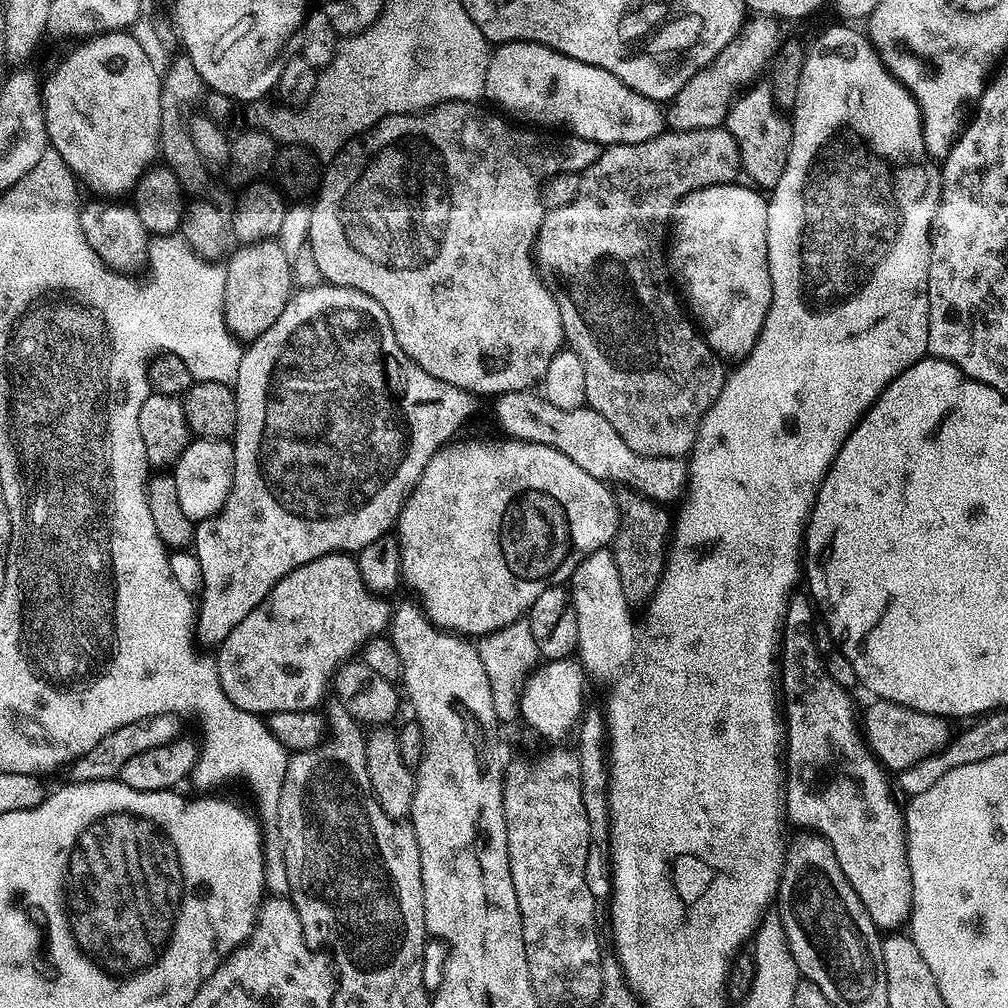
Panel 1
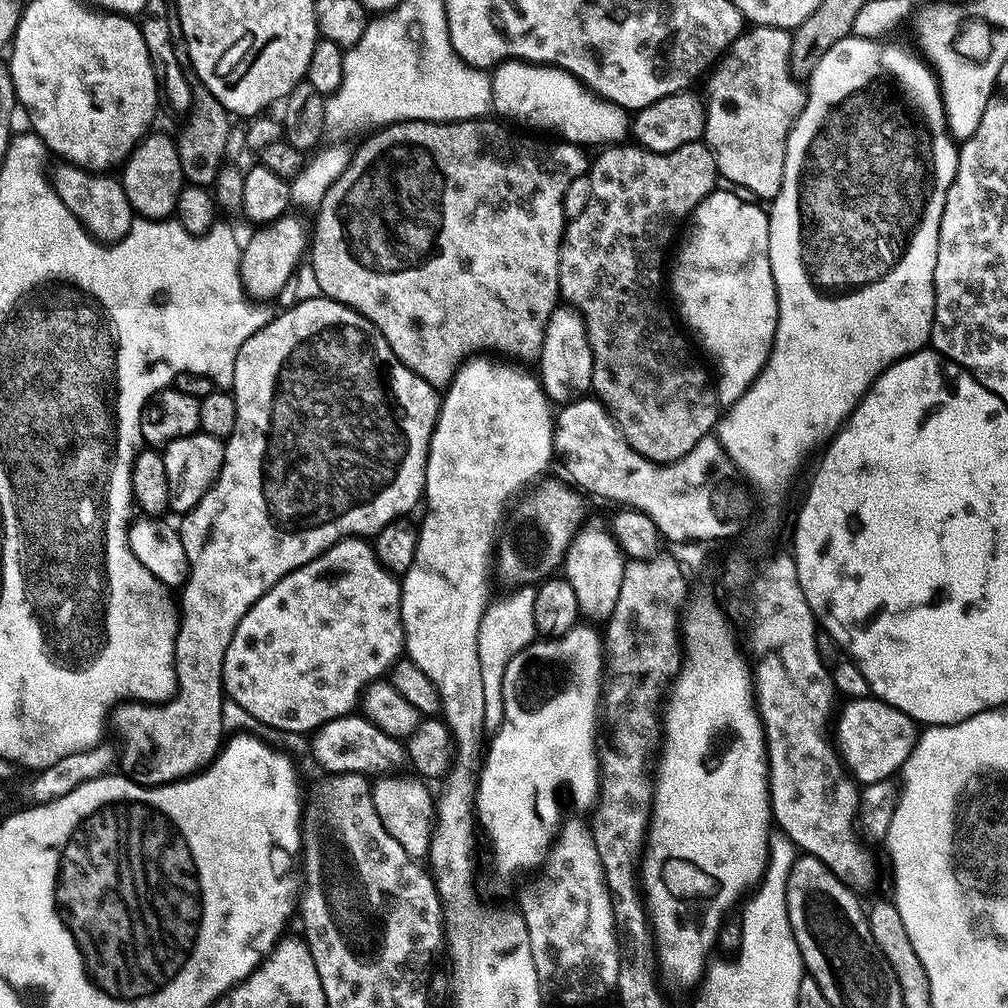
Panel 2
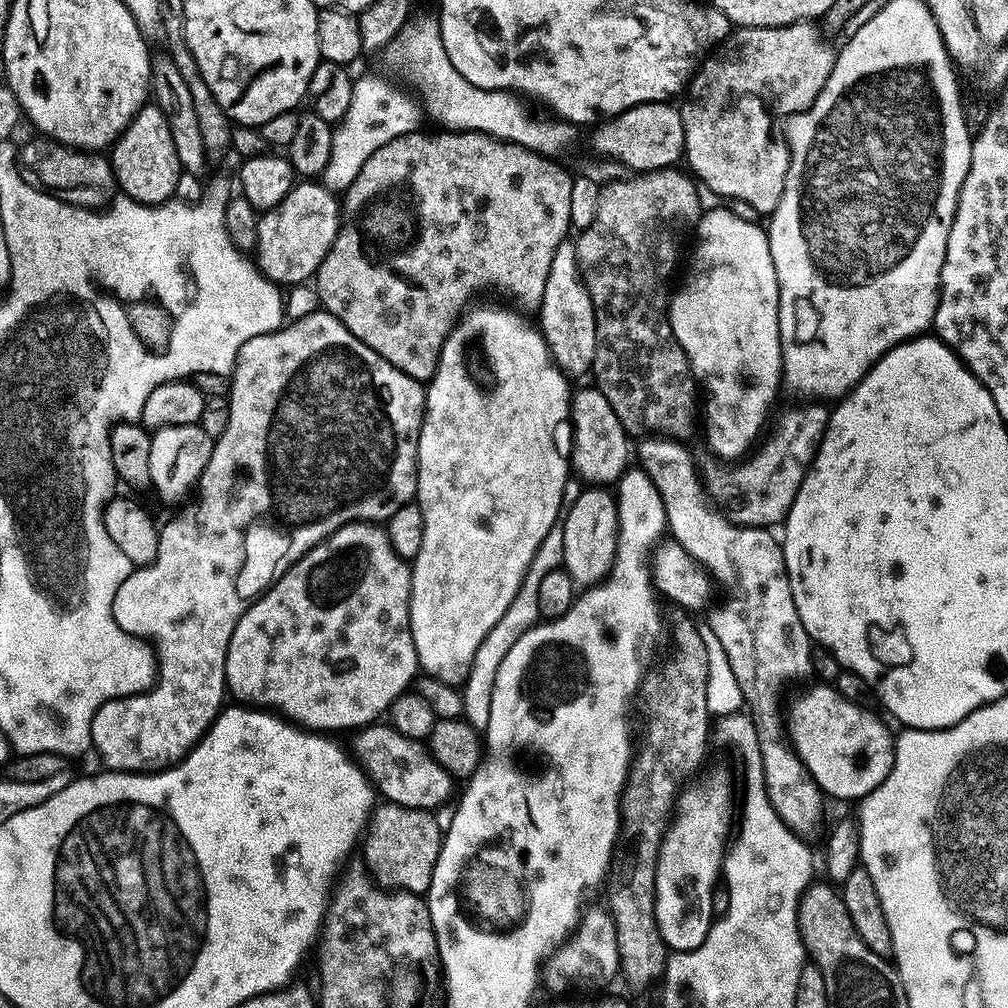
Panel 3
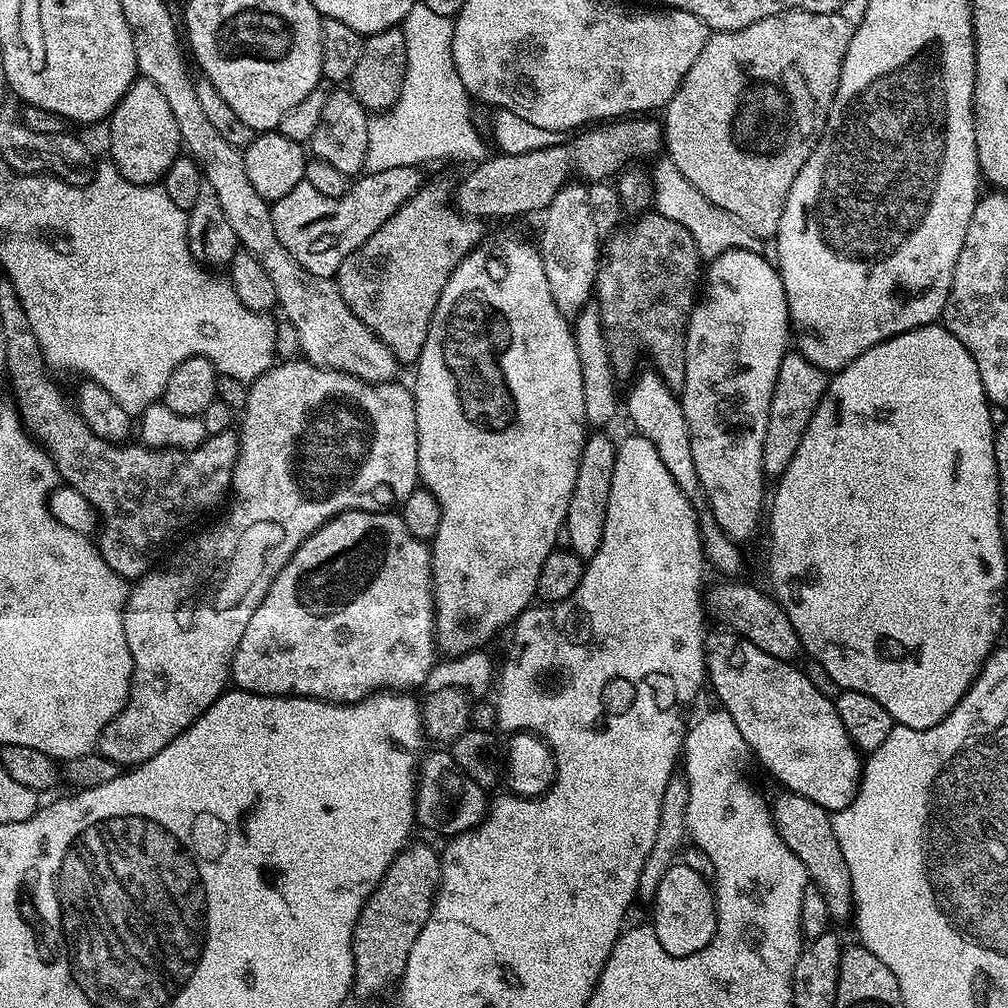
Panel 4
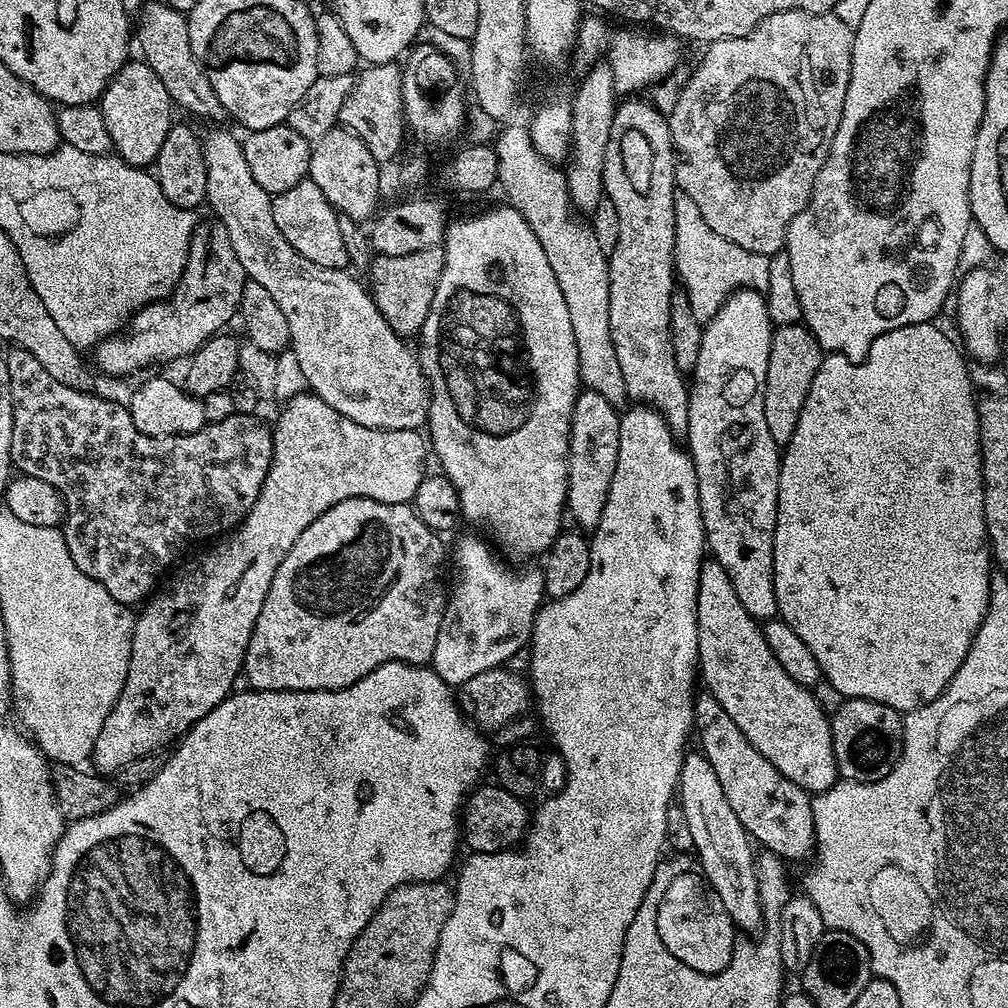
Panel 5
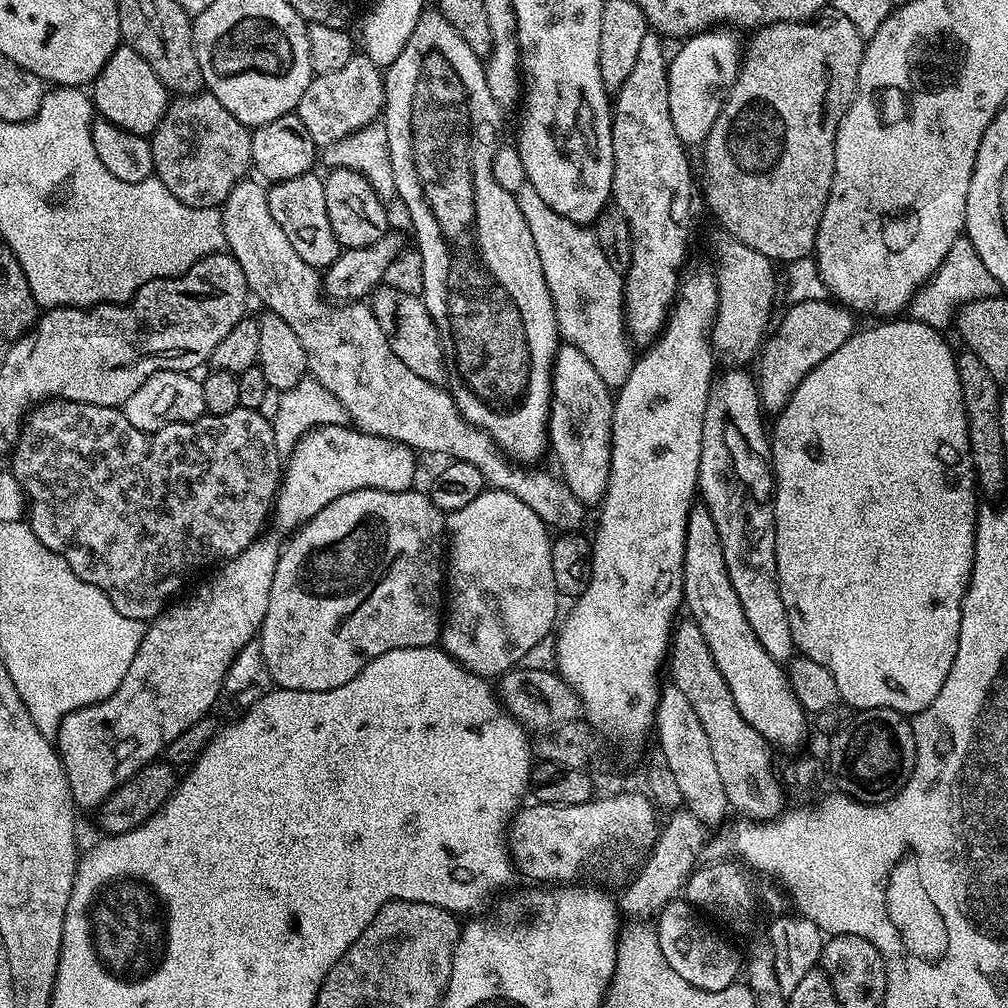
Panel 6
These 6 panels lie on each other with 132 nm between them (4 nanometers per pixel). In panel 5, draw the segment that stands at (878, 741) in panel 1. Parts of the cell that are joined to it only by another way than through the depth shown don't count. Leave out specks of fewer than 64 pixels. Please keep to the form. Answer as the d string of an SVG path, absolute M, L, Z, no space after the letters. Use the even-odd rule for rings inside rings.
M705 559L700 565L698 578L698 672L707 695L713 696L734 718L734 726L742 730L742 734L774 765L783 776L790 778L800 788L805 788L809 794L825 792L835 786L838 779L834 746L832 745L832 721L829 713L824 713L822 705L816 701L816 692L804 688L774 658L770 646L766 642L761 625L750 614L746 614L746 606L738 602L738 594L734 594L734 586L730 582L730 574L722 570L718 561Z

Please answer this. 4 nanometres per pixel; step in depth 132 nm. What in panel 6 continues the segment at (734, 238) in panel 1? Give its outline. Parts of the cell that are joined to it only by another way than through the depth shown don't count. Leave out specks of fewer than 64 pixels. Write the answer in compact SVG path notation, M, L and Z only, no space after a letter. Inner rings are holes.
M743 367L729 368L721 371L713 379L712 389L706 402L706 418L702 422L698 496L703 507L710 510L710 518L714 518L714 526L718 526L718 538L722 538L726 570L730 574L734 591L738 593L738 602L742 602L742 610L746 610L746 622L750 622L750 630L754 630L758 642L762 642L762 650L766 650L770 658L787 662L793 659L796 643L792 641L786 606L782 606L782 594L776 583L776 547L774 546L776 509L772 493L774 477L770 459L770 440L765 435L766 424L764 428L763 422L760 421L760 416L762 417L760 394L756 390L753 373L744 371L748 370Z

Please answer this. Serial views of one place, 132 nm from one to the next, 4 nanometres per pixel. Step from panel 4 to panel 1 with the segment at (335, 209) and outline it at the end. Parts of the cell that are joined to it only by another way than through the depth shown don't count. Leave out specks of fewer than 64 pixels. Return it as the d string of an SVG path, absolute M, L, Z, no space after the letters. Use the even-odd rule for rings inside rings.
M279 239L240 244L227 257L224 320L228 330L241 342L258 339L274 322L294 295L294 266L286 258L286 250Z

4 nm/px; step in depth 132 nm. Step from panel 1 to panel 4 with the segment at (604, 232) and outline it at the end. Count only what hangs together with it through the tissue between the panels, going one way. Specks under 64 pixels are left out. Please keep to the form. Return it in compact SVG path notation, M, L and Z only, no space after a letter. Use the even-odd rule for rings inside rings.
M655 210L645 211L637 216L640 217L628 229L625 227L613 232L607 241L602 252L600 269L596 271L594 300L600 309L613 372L635 373L636 359L641 352L644 356L652 356L651 367L670 387L680 390L683 389L686 378L688 316L698 299L698 285L702 280L702 257L685 226L660 216Z

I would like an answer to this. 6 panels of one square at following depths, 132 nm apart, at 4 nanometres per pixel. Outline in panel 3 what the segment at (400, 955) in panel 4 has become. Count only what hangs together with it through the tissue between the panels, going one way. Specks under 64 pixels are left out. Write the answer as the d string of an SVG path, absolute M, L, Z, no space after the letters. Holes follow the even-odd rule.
M387 802L381 803L373 811L362 840L362 852L364 848L364 864L373 876L371 879L381 889L427 893L430 878L434 874L434 862L438 862L442 839L442 824L432 816L435 815L428 810Z

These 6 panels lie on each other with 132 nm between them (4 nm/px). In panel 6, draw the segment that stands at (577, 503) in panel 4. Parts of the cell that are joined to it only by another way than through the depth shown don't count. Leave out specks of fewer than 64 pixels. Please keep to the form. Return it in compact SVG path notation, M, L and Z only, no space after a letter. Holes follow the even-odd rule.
M561 343L560 347L556 350L556 359L552 361L552 405L550 406L550 414L548 415L548 438L551 451L556 451L556 460L560 463L560 469L558 469L558 472L562 477L564 484L570 490L570 494L574 494L574 498L578 498L586 506L592 506L592 504L599 505L601 501L603 501L605 494L608 492L608 483L610 482L610 458L612 457L613 403L613 393L606 386L606 382L602 382L602 378L598 378L594 366L590 366L590 362L586 362L586 354L582 354L582 350L578 350L574 346Z

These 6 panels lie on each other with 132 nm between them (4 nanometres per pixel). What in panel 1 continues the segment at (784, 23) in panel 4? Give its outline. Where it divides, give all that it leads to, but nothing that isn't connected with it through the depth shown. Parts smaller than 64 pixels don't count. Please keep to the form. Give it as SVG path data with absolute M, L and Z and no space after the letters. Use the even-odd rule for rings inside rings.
M749 87L748 93L737 95L728 105L728 132L736 139L740 151L741 169L753 180L753 185L761 184L765 190L776 187L786 170L786 158L792 141L792 125L787 115L780 116L781 109L772 98L771 87Z

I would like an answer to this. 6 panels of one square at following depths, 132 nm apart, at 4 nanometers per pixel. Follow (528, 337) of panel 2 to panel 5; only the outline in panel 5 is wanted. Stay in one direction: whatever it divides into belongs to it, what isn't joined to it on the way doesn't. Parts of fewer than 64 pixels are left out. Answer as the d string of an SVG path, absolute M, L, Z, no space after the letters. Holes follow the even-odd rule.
M439 247L418 250L418 254L398 254L397 256L377 255L372 261L370 291L372 300L378 306L382 318L405 338L415 337L422 330L434 302L434 290L438 278L442 278L444 252Z

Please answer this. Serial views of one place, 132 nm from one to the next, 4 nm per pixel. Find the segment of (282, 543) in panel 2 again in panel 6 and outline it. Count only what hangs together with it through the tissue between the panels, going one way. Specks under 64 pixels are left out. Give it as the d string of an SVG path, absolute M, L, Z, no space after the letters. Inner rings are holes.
M324 424L321 428L312 428L296 443L294 450L287 453L286 463L282 468L282 479L278 493L274 498L274 516L282 528L299 529L313 520L334 498L342 498L342 494L350 494L363 488L377 488L391 492L407 492L416 480L417 453L413 449L399 444L396 440L387 440L381 436L371 436L369 432L361 432L355 426L343 424ZM256 539L250 547L242 550L242 554L238 554L233 560L223 561L211 573L213 576L209 580L202 581L185 600L177 599L175 601L177 604L173 608L171 605L171 607L161 612L155 620L151 621L145 627L142 642L134 654L134 662L130 662L130 670L126 670L126 678L122 678L122 686L118 686L118 690L114 690L114 694L110 694L110 698L100 701L99 704L91 704L85 708L74 710L62 718L60 728L56 731L54 737L54 744L59 751L60 761L64 763L66 778L70 782L70 790L72 791L72 800L76 804L77 809L99 809L100 803L119 784L124 784L128 781L139 768L145 768L147 764L153 763L163 753L164 749L167 748L168 744L174 742L174 738L178 738L178 734L182 734L182 730L190 730L190 726L194 726L211 713L208 711L215 706L216 699L219 698L220 692L222 693L224 675L227 674L228 667L231 666L236 654L241 652L245 645L253 643L254 637L259 633L260 623L266 618L266 606L270 606L270 586L274 586L274 570L278 566L278 558L280 557L282 548L279 543L276 545L274 541L264 539Z

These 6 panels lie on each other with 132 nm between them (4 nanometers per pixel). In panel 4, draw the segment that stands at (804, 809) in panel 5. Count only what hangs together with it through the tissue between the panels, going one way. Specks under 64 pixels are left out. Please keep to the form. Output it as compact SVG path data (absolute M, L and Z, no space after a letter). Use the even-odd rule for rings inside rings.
M781 791L781 796L771 801L772 821L776 823L778 834L794 854L798 854L798 862L806 866L811 885L822 894L826 902L826 910L831 919L851 921L854 916L852 906L852 883L850 870L846 866L846 858L842 858L842 846L838 846L838 838L834 834L832 816L818 802L810 802L810 798L802 798L796 792Z

